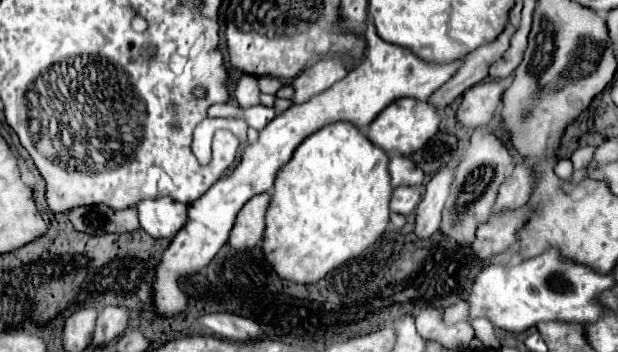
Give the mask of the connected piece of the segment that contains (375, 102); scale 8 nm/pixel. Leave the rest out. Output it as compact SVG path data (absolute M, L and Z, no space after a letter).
M367 21L367 29L365 29L365 41L367 41L367 53L365 53L365 59L351 69L351 73L337 81L331 89L327 89L325 93L321 93L319 97L311 97L307 103L301 103L301 105L291 105L287 111L283 111L281 115L277 115L263 131L259 131L259 139L251 145L245 147L243 151L243 157L241 157L241 163L225 177L221 177L215 185L211 185L211 189L201 195L197 201L193 201L187 209L187 223L185 227L173 237L171 245L167 247L167 251L163 253L163 259L161 259L161 265L157 265L157 281L155 281L155 307L161 315L173 315L173 313L179 313L187 307L187 297L183 295L183 291L177 289L177 279L181 277L187 277L191 273L197 273L199 269L207 267L211 263L211 259L217 255L217 251L227 243L229 239L229 233L235 225L235 217L237 213L241 211L241 207L255 195L259 193L265 193L265 191L271 191L273 185L275 185L275 177L277 177L277 171L289 163L289 159L293 157L293 151L303 143L303 139L307 139L309 135L313 135L315 131L319 131L321 127L329 125L329 123L335 123L335 121L351 121L355 123L359 129L367 129L369 123L393 101L401 99L401 97L413 97L413 99L421 99L421 101L427 101L441 85L445 85L445 81L449 81L453 77L453 73L462 66L464 59L453 61L453 63L427 63L423 59L419 59L413 51L405 49L405 47L397 47L393 43L387 43L383 41L373 23Z

